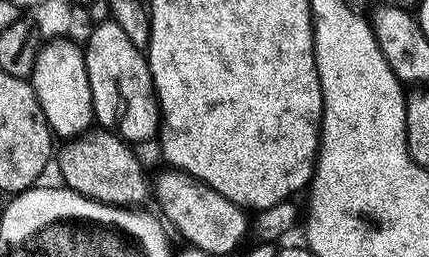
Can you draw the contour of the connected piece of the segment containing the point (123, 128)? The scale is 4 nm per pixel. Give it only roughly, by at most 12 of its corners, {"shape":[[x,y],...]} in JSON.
{"shape":[[113,19],[83,58],[95,121],[128,143],[161,129],[146,52]]}

